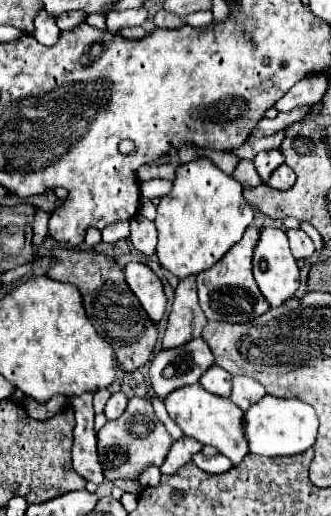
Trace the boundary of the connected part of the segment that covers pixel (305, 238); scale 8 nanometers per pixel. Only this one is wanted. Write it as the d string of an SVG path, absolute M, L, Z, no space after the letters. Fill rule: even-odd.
M289 229L287 231L289 243L291 243L291 253L295 259L309 259L315 255L315 245L309 239L309 235L301 229Z

